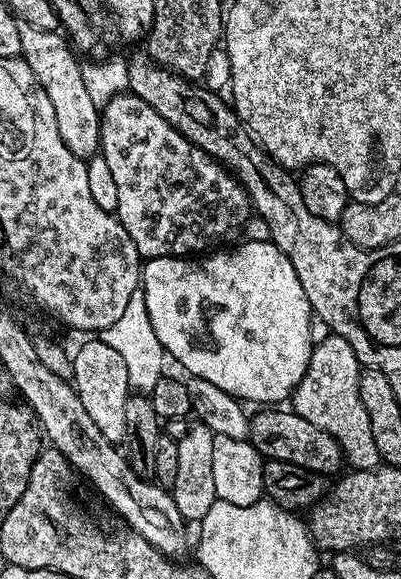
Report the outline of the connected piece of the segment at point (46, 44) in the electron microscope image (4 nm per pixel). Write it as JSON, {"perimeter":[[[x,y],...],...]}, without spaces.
{"perimeter":[[[19,24],[18,30],[22,48],[20,56],[28,63],[28,67],[32,67],[32,75],[36,75],[40,87],[44,87],[48,100],[52,103],[52,111],[56,111],[56,127],[60,127],[60,139],[64,139],[64,147],[68,147],[68,151],[72,151],[72,155],[83,159],[95,156],[102,143],[102,118],[99,107],[92,103],[91,96],[88,95],[87,88],[84,87],[79,58],[74,58],[75,50],[67,38],[65,41],[61,37],[61,32],[53,29],[37,29],[31,25]]]}

